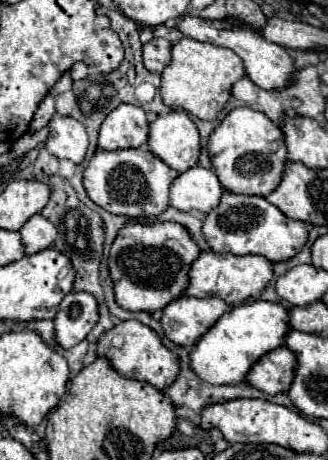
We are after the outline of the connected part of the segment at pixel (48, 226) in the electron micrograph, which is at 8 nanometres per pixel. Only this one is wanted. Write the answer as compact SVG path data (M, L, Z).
M40 213L30 217L20 229L24 255L32 255L32 253L38 253L38 251L52 247L56 233L58 233L56 227L48 219L44 219Z

